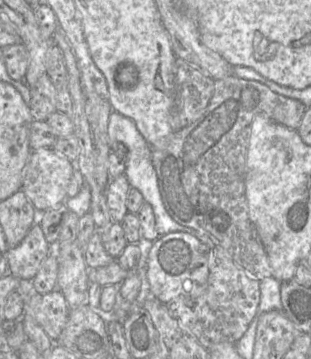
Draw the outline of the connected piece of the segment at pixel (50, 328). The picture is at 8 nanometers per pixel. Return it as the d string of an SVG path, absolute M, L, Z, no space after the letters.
M21 282L16 289L24 301L24 312L29 313L44 329L53 342L56 342L66 326L70 308L59 289L50 293L38 293L32 284Z

